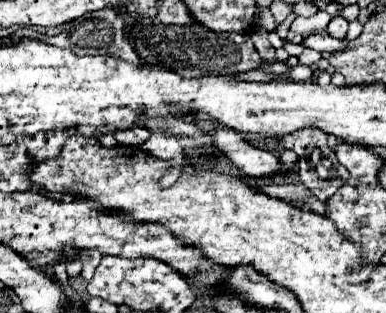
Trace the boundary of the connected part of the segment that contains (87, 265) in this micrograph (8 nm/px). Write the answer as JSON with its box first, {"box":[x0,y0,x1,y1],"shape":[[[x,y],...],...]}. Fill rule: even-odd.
{"box":[78,250,102,282],"shape":[[[80,250],[78,256],[80,256],[82,264],[84,264],[80,276],[82,276],[86,282],[90,282],[92,276],[94,276],[94,270],[98,268],[98,264],[100,264],[100,260],[102,260],[102,254],[100,254],[98,250]]]}

